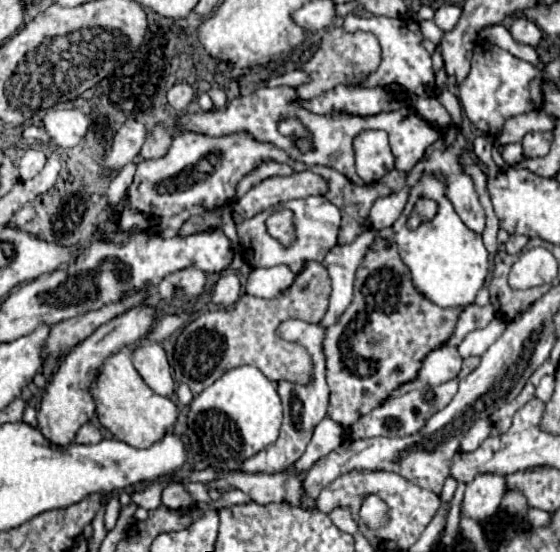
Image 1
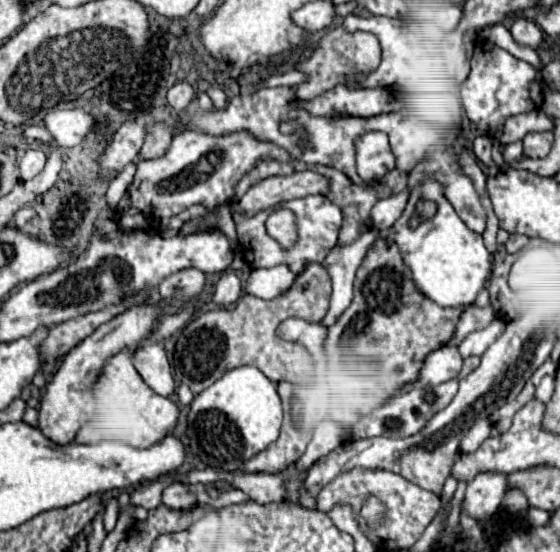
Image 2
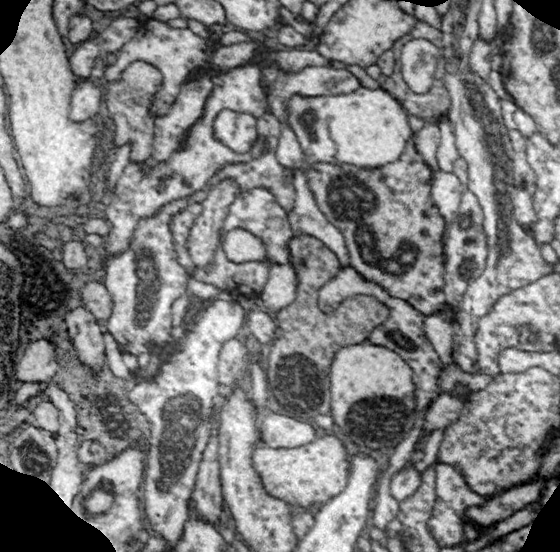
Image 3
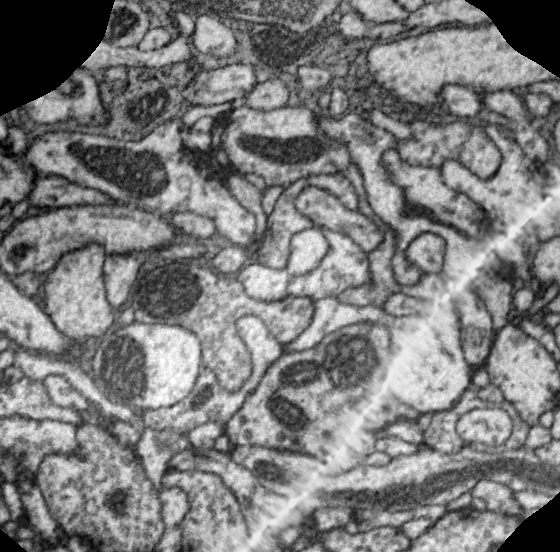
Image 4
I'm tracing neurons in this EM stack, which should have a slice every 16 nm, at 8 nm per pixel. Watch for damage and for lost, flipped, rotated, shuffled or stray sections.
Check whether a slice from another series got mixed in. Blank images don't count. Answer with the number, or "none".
none

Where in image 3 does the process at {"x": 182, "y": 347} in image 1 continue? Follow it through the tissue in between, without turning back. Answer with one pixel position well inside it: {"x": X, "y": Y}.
{"x": 299, "y": 362}

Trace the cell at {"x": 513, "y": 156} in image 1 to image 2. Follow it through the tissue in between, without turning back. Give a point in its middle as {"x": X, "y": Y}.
{"x": 512, "y": 152}

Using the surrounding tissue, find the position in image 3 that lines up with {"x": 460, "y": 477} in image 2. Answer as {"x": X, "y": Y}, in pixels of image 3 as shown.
{"x": 548, "y": 242}

